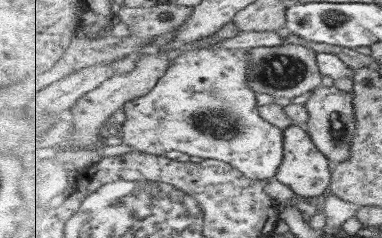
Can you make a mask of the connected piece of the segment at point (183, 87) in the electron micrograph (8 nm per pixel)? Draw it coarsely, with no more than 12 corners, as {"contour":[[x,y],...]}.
{"contour":[[189,47],[124,106],[133,152],[180,151],[267,180],[284,129],[250,55]]}

